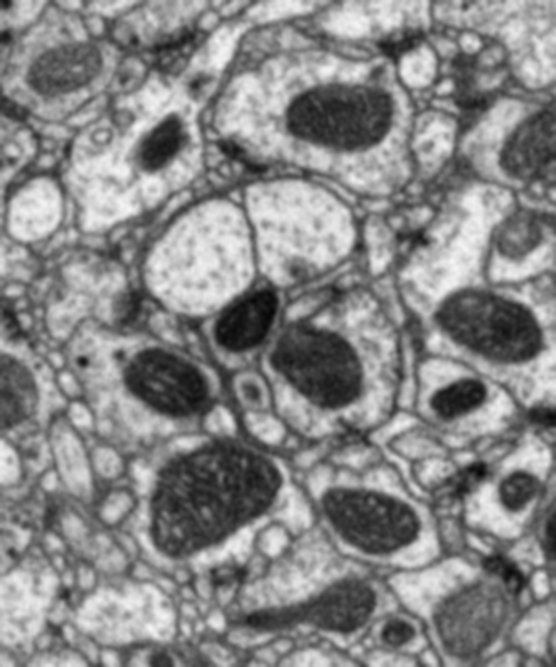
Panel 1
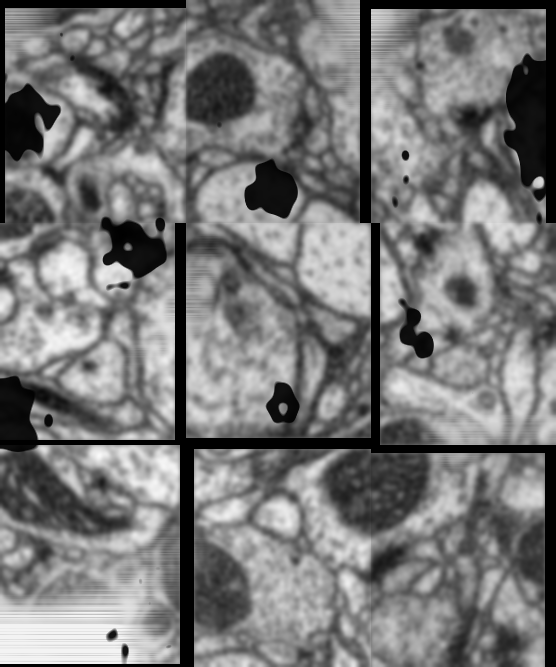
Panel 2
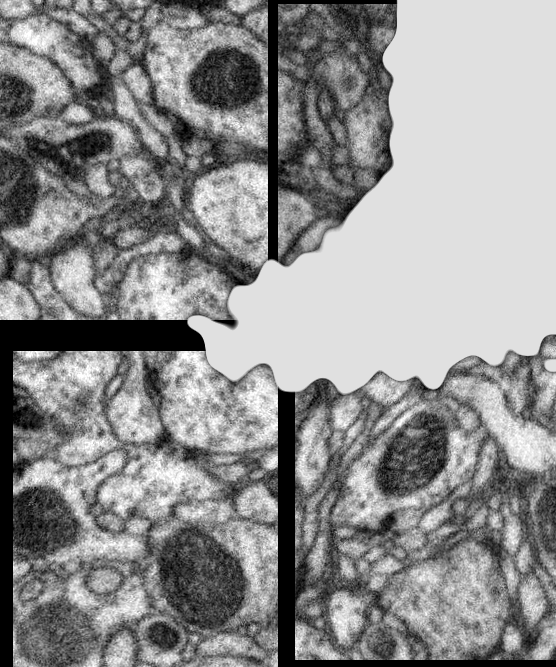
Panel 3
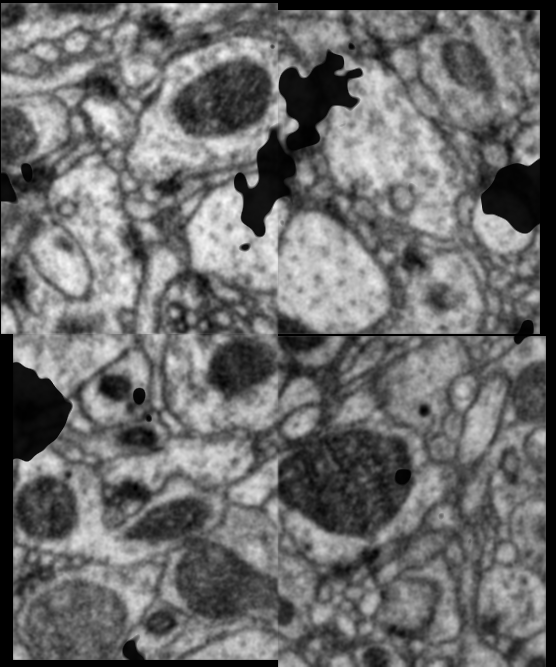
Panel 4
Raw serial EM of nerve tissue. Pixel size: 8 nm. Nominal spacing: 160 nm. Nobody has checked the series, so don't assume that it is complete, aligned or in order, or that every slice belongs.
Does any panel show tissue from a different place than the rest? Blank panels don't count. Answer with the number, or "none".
none

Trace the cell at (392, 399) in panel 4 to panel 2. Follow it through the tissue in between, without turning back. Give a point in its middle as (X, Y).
(466, 365)

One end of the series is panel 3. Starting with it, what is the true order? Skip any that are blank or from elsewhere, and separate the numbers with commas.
3, 2, 4, 1

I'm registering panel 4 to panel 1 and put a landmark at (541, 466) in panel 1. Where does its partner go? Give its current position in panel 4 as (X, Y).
(27, 467)

